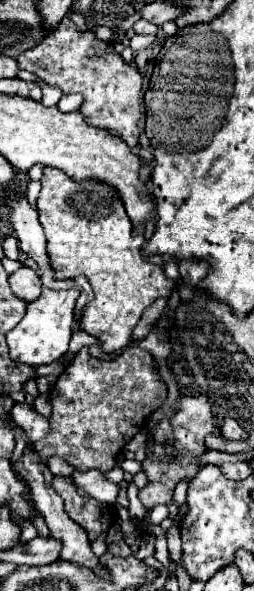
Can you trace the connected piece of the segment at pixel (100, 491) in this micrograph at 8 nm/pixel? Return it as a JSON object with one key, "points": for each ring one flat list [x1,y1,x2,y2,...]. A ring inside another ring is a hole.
{"points":[[88,470,88,472,74,472,72,474,72,482,76,484,78,492,82,496,90,496,90,498,96,498,100,502,106,502,106,504,116,504,116,498,118,498,118,492,120,492,120,486,110,482,104,472,98,472,98,470]]}

